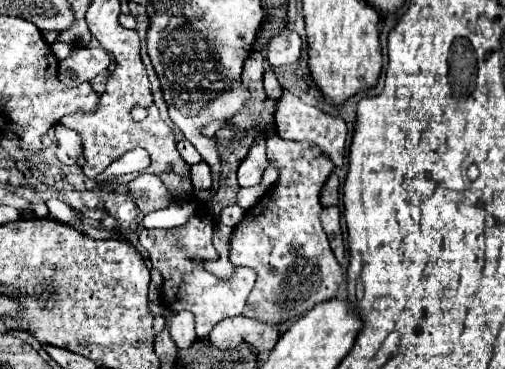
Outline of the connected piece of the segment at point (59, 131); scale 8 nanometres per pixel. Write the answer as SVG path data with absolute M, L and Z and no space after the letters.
M57 127L55 129L57 137L57 159L65 165L75 165L79 153L83 153L83 141L77 131L67 129L67 127Z

